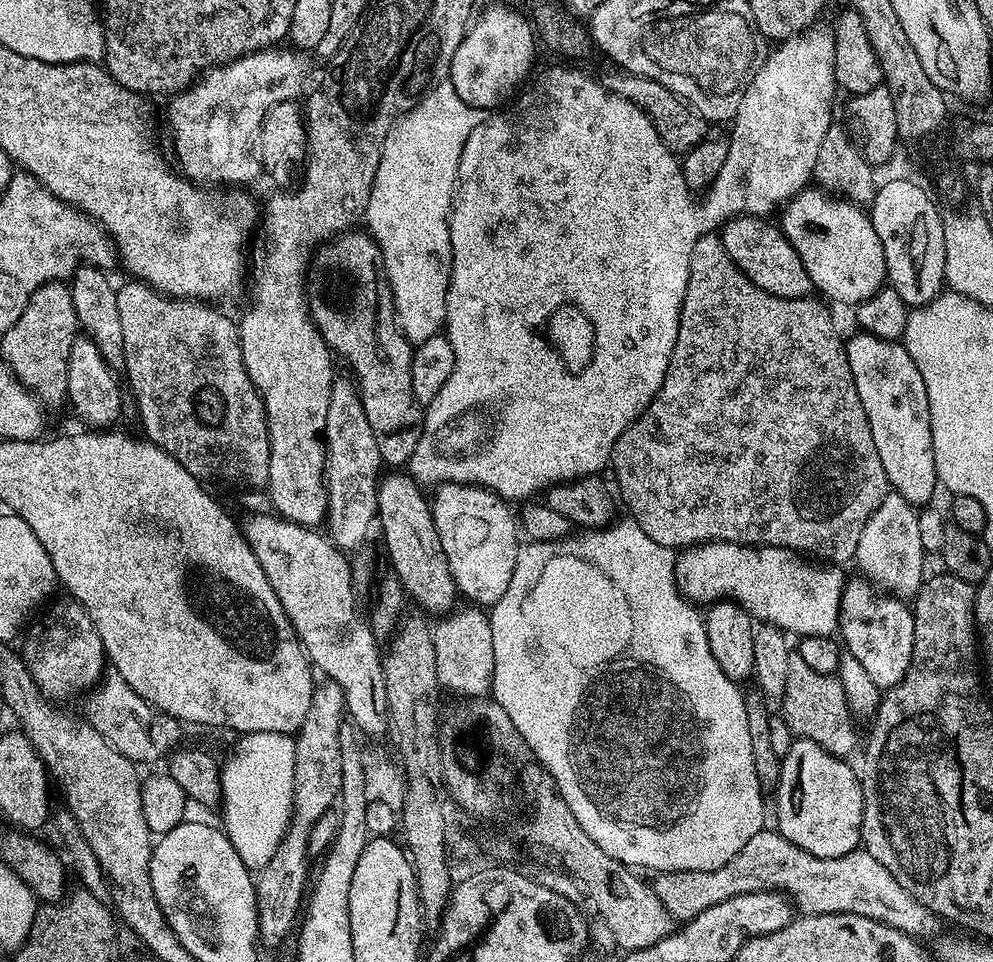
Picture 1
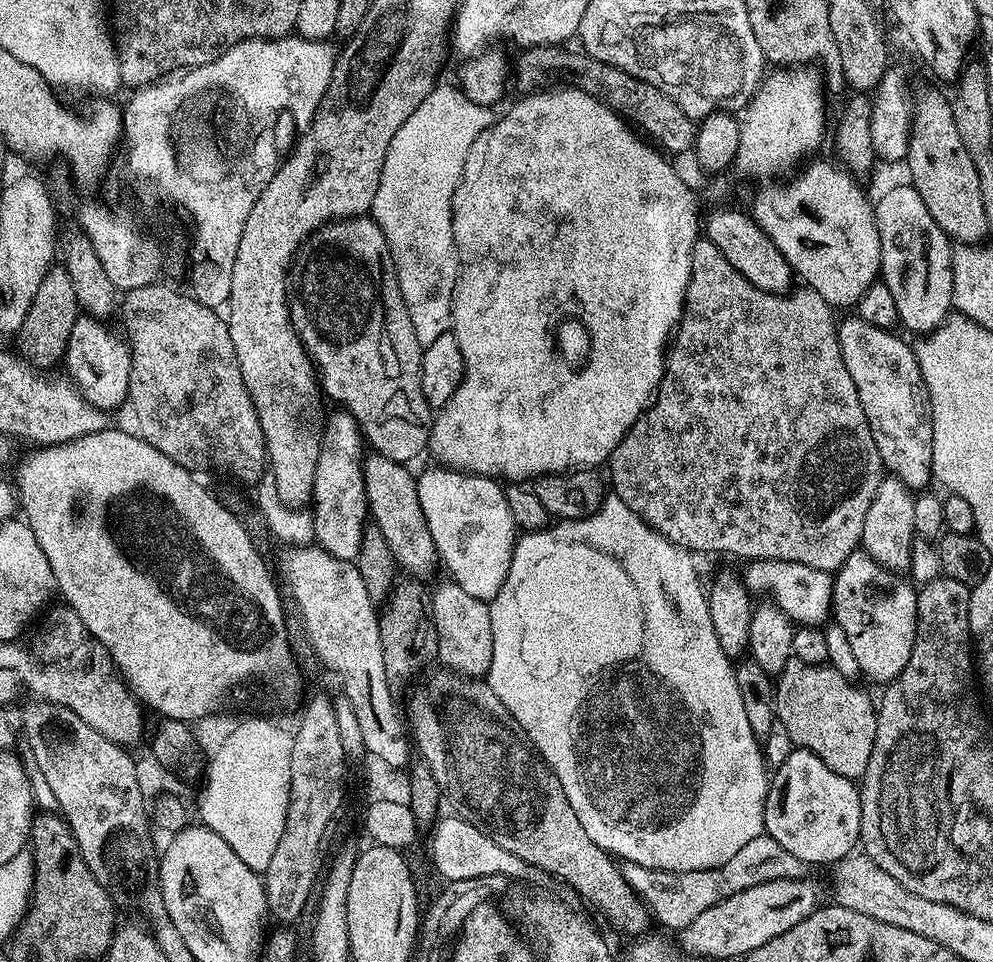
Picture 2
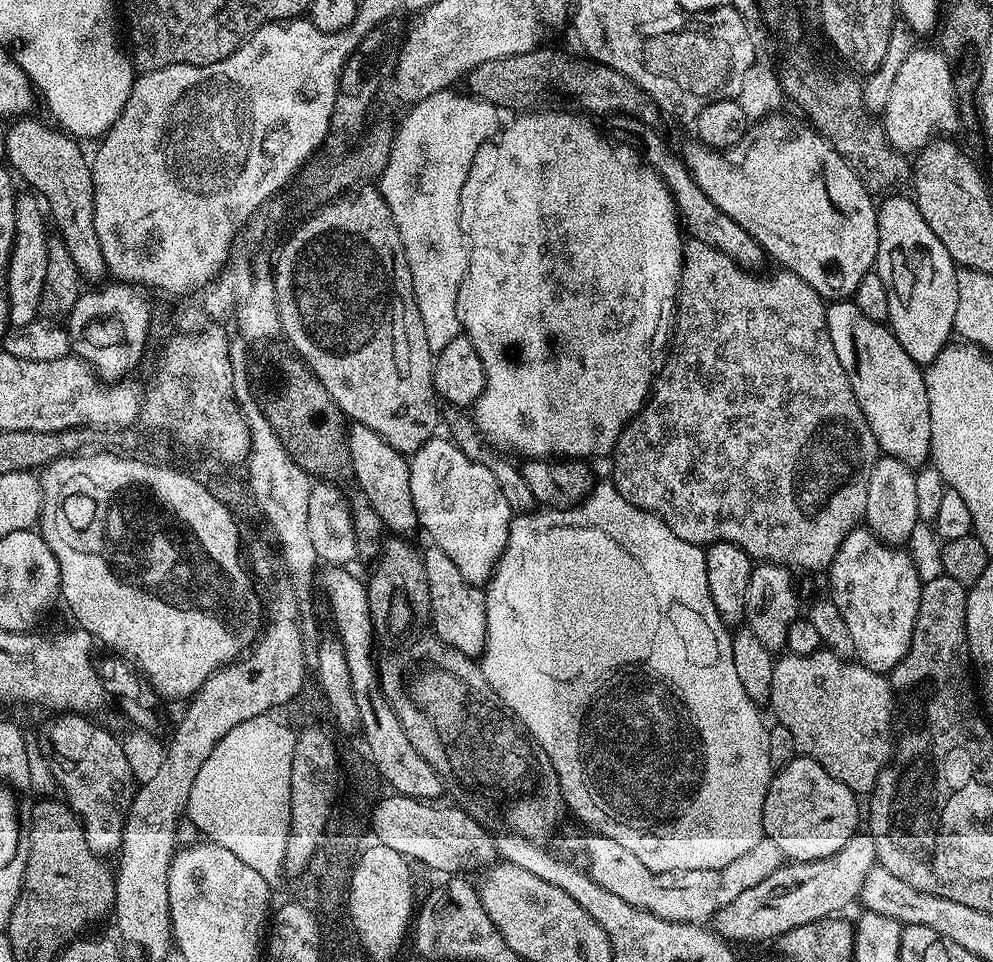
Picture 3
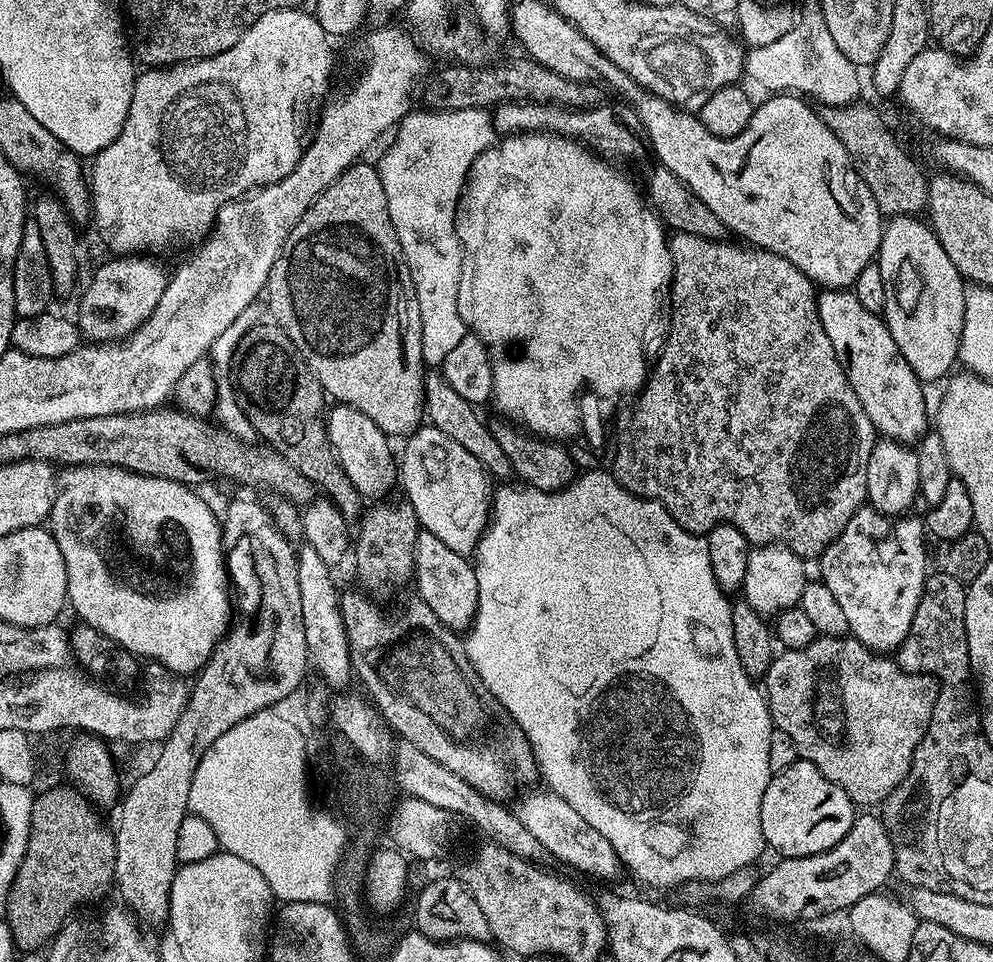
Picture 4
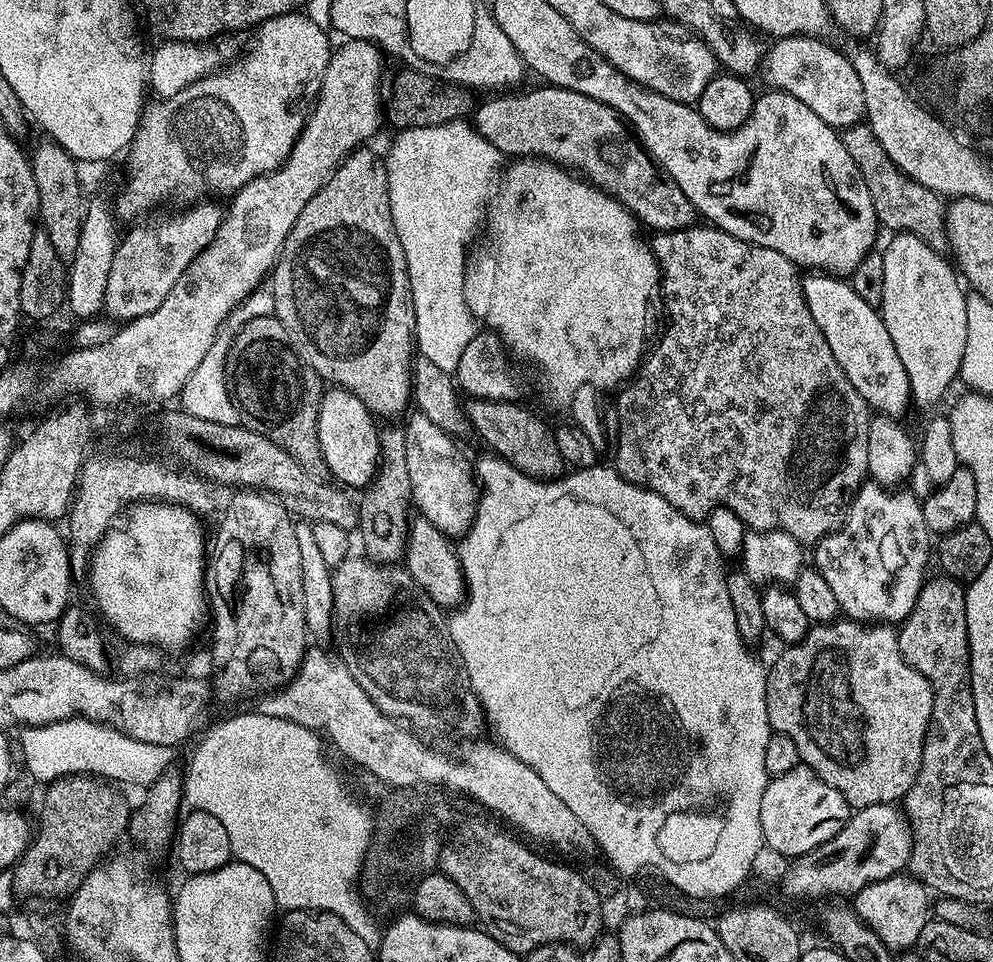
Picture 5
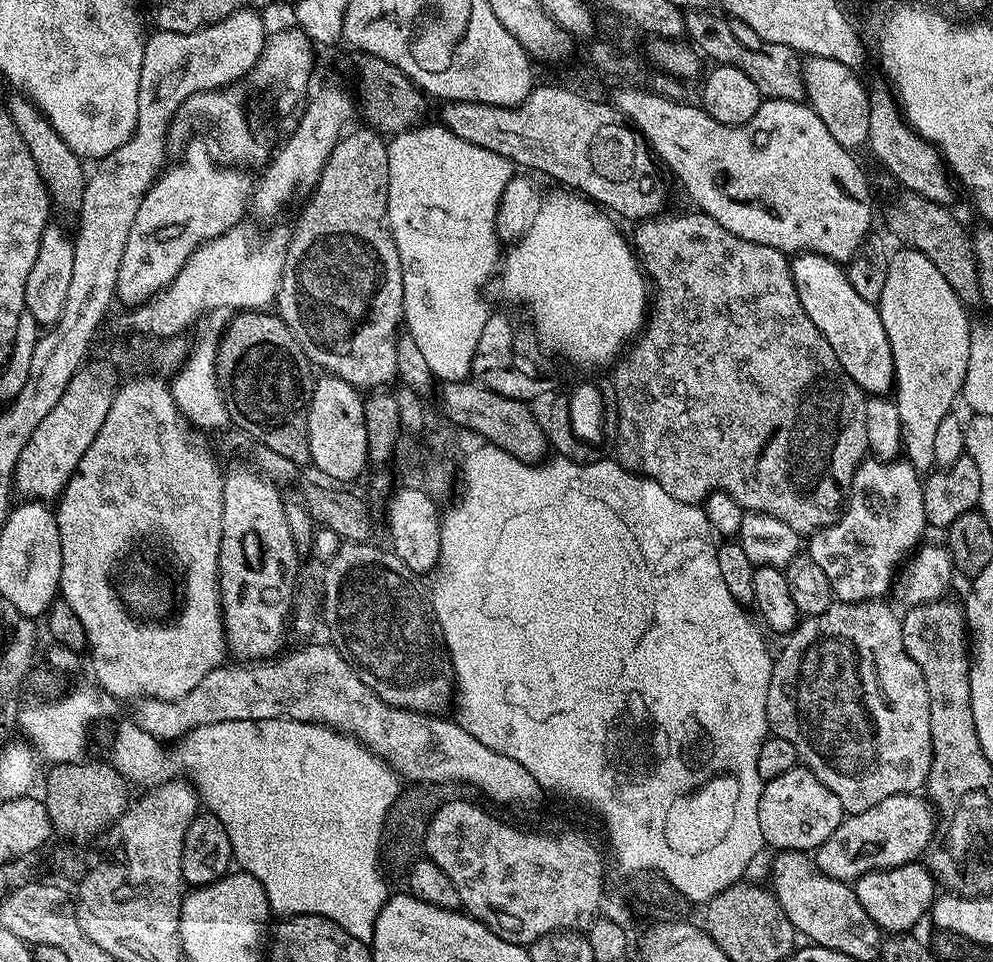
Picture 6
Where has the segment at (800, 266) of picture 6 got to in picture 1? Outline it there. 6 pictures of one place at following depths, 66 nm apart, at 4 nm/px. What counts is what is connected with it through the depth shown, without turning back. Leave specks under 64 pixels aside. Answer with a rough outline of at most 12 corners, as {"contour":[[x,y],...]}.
{"contour":[[857,331],[850,374],[891,491],[938,489],[926,382],[903,343]]}

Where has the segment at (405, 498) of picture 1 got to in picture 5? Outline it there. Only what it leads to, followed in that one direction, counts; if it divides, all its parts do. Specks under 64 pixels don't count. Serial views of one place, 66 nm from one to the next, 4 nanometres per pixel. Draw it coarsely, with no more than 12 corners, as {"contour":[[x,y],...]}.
{"contour":[[325,391],[318,446],[327,475],[363,490],[380,464],[372,411]]}

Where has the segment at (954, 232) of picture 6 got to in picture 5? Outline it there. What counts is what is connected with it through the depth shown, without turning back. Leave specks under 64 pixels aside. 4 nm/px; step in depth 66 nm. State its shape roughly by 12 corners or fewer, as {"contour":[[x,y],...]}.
{"contour":[[867,123],[842,136],[881,229],[949,247],[946,204],[902,174]]}

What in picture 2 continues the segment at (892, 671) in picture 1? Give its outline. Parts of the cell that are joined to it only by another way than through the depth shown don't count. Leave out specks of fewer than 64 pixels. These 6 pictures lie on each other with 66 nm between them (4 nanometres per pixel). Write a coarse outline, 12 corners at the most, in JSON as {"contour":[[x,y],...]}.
{"contour":[[857,550],[832,581],[834,623],[880,686],[910,662],[916,594]]}

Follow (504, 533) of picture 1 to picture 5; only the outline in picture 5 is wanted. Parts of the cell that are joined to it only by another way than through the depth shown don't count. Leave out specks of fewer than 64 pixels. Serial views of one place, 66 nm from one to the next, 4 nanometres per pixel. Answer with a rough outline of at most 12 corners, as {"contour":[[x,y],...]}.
{"contour":[[420,411],[404,424],[412,502],[449,538],[472,527],[474,468]]}

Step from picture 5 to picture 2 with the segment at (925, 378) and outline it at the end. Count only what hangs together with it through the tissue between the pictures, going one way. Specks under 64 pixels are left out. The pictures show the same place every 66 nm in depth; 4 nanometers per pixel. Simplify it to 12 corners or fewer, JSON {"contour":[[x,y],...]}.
{"contour":[[911,183],[874,204],[903,327],[953,311],[952,250]]}

